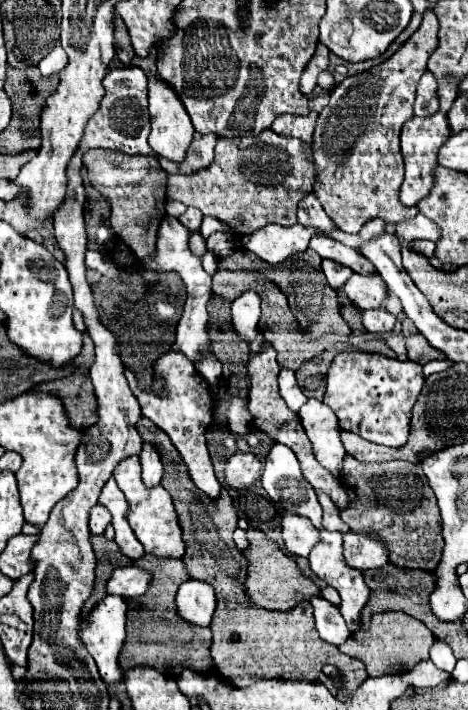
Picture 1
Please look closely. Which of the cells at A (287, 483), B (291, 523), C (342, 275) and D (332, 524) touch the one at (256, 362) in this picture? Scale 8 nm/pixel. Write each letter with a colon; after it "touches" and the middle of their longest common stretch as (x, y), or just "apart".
A: touches (299, 463)
B: apart
C: apart
D: touches (330, 498)

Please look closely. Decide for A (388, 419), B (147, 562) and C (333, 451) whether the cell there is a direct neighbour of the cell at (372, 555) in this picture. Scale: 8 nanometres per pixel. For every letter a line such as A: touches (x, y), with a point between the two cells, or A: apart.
A: apart
B: apart
C: apart

